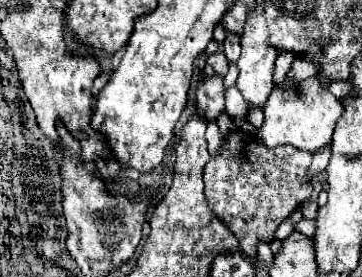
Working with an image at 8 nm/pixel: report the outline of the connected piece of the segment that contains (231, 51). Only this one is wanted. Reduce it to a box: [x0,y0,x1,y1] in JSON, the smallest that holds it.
[223,32,241,62]

